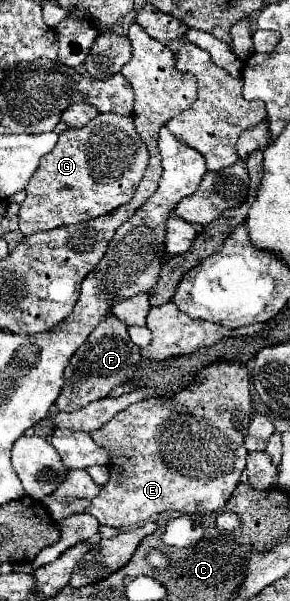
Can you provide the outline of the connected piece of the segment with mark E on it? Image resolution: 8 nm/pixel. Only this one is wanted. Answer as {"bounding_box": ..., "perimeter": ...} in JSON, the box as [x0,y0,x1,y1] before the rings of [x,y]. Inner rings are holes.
{"bounding_box":[84,361,256,529],"perimeter":[[[238,361],[210,363],[204,369],[204,375],[198,375],[194,383],[186,385],[168,401],[146,399],[116,413],[102,429],[90,433],[96,445],[110,451],[110,461],[106,465],[110,471],[110,481],[100,485],[98,497],[90,499],[84,513],[94,515],[100,525],[118,529],[138,527],[162,511],[204,515],[222,509],[240,483],[240,475],[246,467],[248,451],[244,447],[244,433],[254,413],[256,411],[250,401],[248,369]]]}

